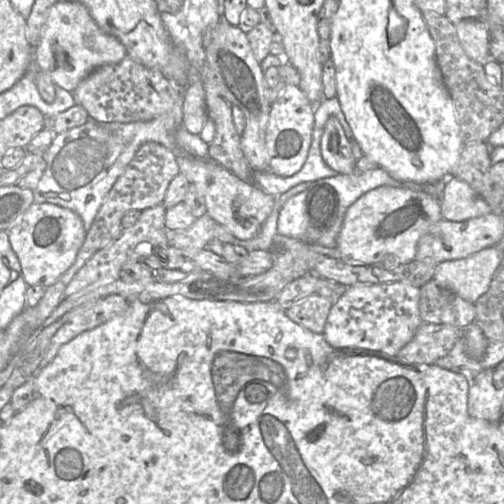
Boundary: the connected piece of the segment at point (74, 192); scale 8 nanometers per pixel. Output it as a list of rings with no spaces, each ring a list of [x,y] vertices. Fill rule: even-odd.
[[[183,100],[172,111],[150,121],[132,123],[100,123],[89,119],[85,124],[56,134],[44,152],[46,168],[33,189],[35,203],[51,203],[77,213],[88,231],[107,194],[123,174],[137,150],[147,142],[159,143],[176,157],[187,155],[176,142],[176,131],[182,126]]]

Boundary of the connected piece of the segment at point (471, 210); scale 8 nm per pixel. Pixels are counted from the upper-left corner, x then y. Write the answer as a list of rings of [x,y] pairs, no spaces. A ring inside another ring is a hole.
[[[448,177],[440,198],[443,219],[463,222],[493,212],[492,207],[465,181]]]

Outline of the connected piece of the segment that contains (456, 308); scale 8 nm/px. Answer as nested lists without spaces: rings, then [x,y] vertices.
[[[434,280],[420,288],[422,323],[452,325],[465,329],[475,320],[475,307],[457,294],[438,286]]]

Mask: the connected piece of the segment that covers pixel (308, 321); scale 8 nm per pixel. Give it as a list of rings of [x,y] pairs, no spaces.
[[[315,293],[285,309],[284,313],[302,328],[315,334],[322,334],[333,302],[334,300]]]

